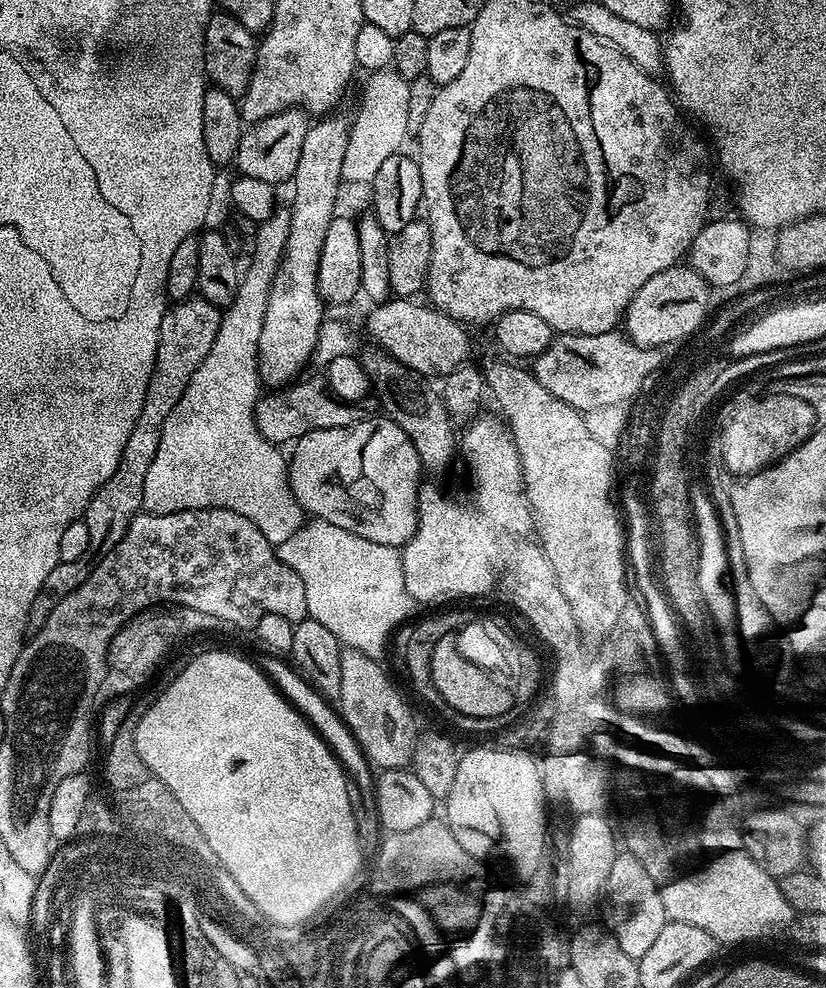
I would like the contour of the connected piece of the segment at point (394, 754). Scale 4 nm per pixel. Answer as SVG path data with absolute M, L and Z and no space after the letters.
M345 647L340 657L342 686L338 697L338 711L353 738L360 744L373 769L408 768L412 763L412 751L416 749L418 731L416 732L412 712L408 709L403 694L384 673L385 665L381 661L372 660L357 648L350 647Z

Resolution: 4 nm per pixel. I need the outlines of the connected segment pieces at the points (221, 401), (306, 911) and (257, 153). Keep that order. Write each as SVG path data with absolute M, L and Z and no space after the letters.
M273 211L272 216L257 228L260 229L256 232L256 245L252 248L248 269L239 273L240 281L232 295L232 302L223 309L214 346L210 346L206 358L202 358L198 370L194 370L190 382L184 388L182 398L164 419L158 450L150 462L150 470L146 470L146 482L142 482L140 503L143 511L154 514L174 514L199 508L234 510L234 514L250 518L250 522L254 522L254 526L262 530L267 540L273 546L278 546L304 525L306 513L292 493L285 453L280 453L283 451L277 445L262 438L252 410L262 395L260 367L256 364L258 334L261 333L266 316L268 291L276 268L284 256L288 233L287 211Z
M204 652L196 656L176 677L172 685L142 714L134 734L134 746L138 750L138 758L146 766L154 769L154 774L162 777L162 782L170 785L170 790L176 791L177 797L184 800L186 812L196 822L200 823L202 834L210 842L210 847L216 848L218 858L230 872L230 877L238 882L250 902L262 912L266 919L283 925L303 926L321 911L328 896L345 891L348 884L360 872L360 832L356 829L356 816L352 813L354 796L348 793L350 780L346 775L335 753L328 748L311 725L296 711L288 699L265 676L252 660L243 660L232 652Z
M288 108L284 112L275 112L273 116L267 116L257 122L249 124L244 129L242 138L238 142L238 150L234 161L235 171L241 176L250 178L262 178L262 182L270 182L273 186L287 185L292 176L298 170L298 157L302 154L302 141L306 139L306 130L310 120L302 108Z

